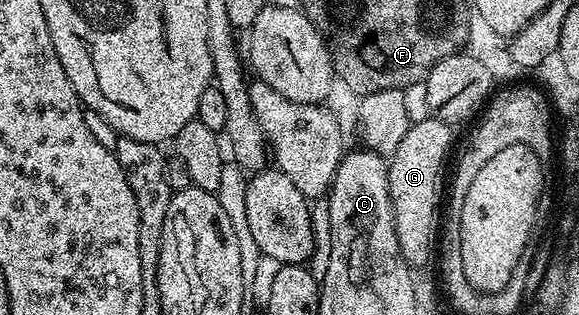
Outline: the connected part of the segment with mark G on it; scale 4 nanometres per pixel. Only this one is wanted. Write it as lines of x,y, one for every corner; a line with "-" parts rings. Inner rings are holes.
428,119
414,121
394,151
389,166
389,194
393,200
395,231
403,259
411,267
425,265
429,256
434,256
433,228
439,225
439,205
437,196
442,196
447,185
447,165
449,148
453,145
454,130
442,121

